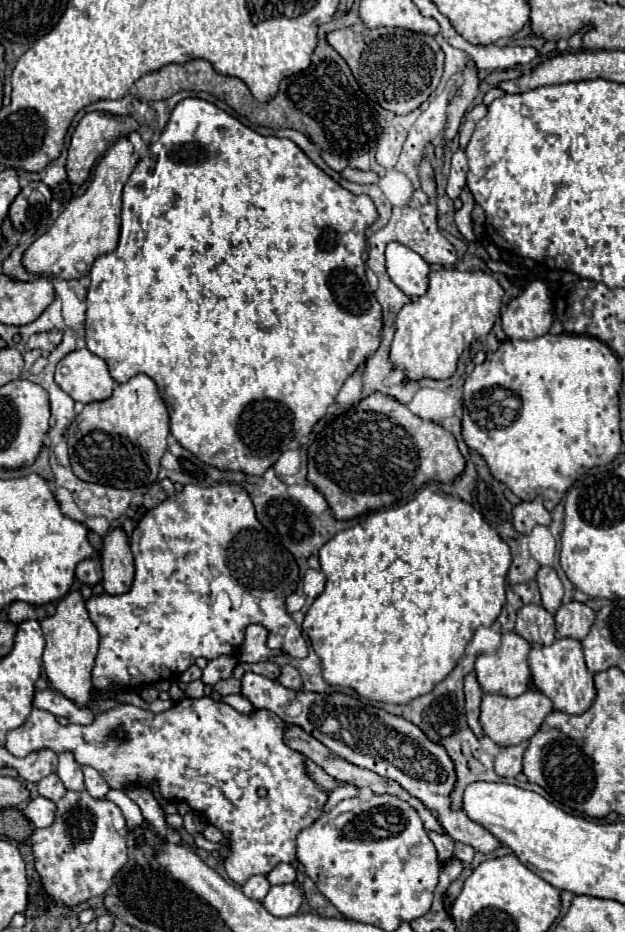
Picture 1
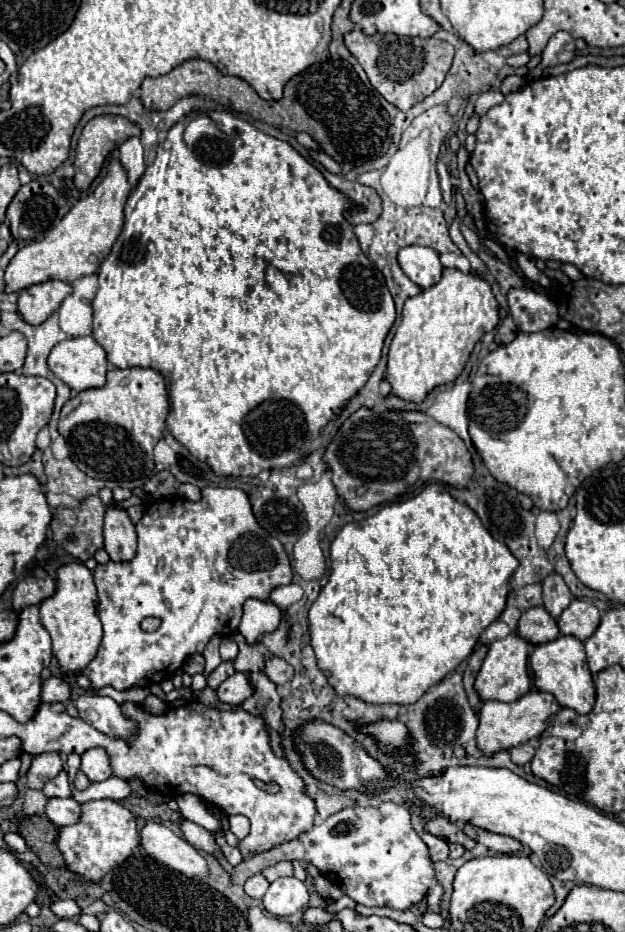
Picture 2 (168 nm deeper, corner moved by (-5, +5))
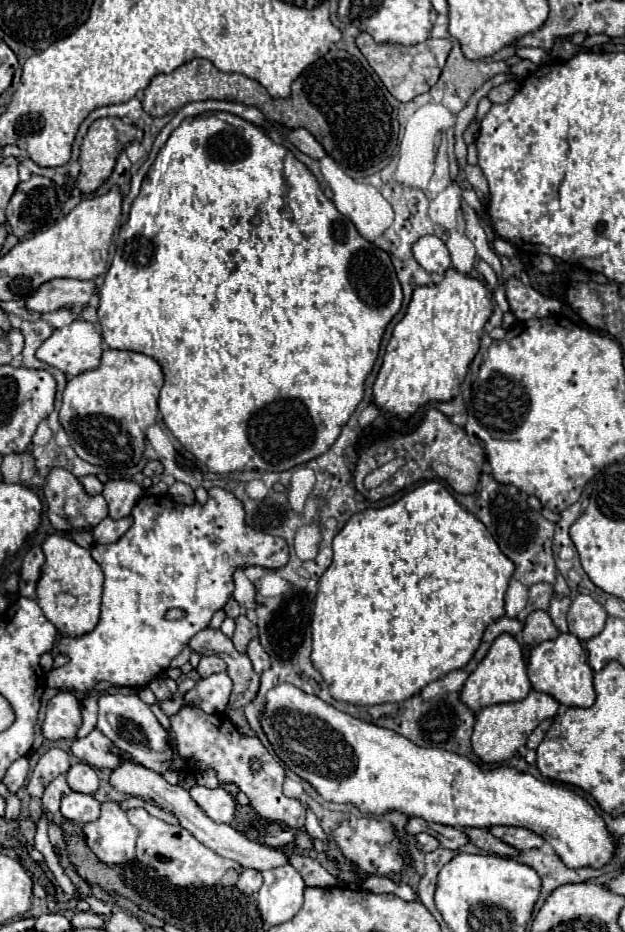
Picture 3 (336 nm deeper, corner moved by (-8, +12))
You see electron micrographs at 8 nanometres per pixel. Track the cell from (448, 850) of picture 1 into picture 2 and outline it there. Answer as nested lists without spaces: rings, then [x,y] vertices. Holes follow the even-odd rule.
[[[423,832],[421,838],[429,846],[429,852],[431,852],[431,860],[433,862],[439,862],[439,860],[449,858],[449,844],[445,840],[441,840],[441,838],[437,838],[437,836],[429,834],[429,832]]]

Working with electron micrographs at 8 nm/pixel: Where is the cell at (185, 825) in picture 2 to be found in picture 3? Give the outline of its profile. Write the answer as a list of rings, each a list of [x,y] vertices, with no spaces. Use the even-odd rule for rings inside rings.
[[[112,745],[112,753],[116,753],[116,757],[120,757],[120,765],[116,769],[112,769],[112,773],[110,773],[110,785],[116,791],[122,791],[122,793],[128,793],[128,795],[134,795],[134,797],[142,797],[142,799],[144,797],[146,799],[152,799],[158,807],[162,807],[166,811],[172,811],[178,817],[180,825],[186,827],[186,829],[190,829],[214,853],[218,853],[218,855],[222,855],[226,859],[234,859],[234,861],[242,863],[244,867],[252,867],[252,869],[258,869],[258,871],[274,869],[274,867],[280,867],[280,865],[286,865],[288,863],[288,859],[282,853],[282,849],[274,849],[274,847],[268,847],[264,843],[250,841],[242,833],[238,833],[236,829],[232,829],[230,825],[214,823],[194,803],[194,799],[190,797],[190,793],[186,789],[182,789],[180,785],[170,785],[160,773],[152,773],[152,769],[140,765],[138,761],[132,761],[132,757],[128,757],[128,753],[120,751],[116,745]]]

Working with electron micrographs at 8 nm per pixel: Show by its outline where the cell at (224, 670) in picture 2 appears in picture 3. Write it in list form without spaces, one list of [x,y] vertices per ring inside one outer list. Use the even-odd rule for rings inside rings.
[[[210,655],[210,657],[202,657],[198,667],[196,667],[198,675],[200,677],[210,677],[212,673],[220,673],[220,671],[226,671],[226,663],[222,661],[222,657],[218,655]]]

